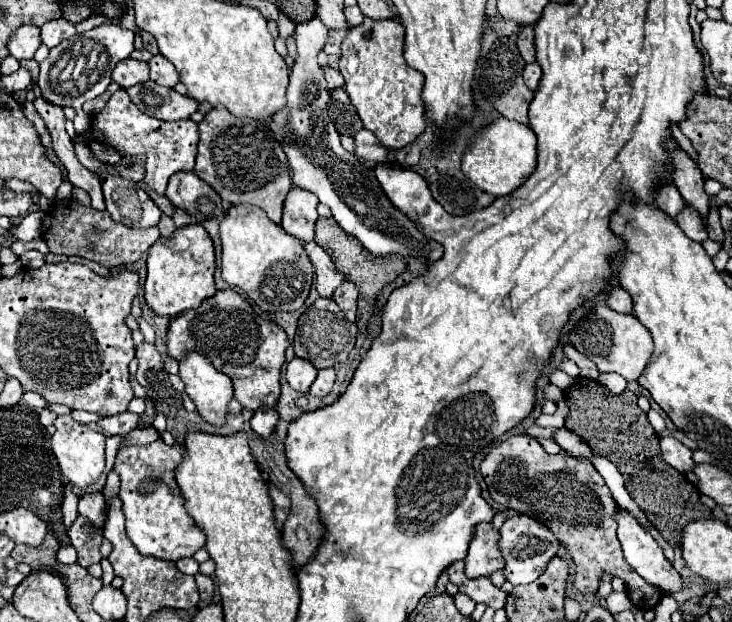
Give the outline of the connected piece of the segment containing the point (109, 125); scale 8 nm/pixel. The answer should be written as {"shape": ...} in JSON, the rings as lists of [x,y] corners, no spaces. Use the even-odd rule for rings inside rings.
{"shape":[[[118,89],[106,107],[92,117],[92,127],[108,137],[108,143],[116,147],[122,155],[146,155],[146,175],[144,183],[150,185],[158,195],[164,195],[168,179],[178,171],[192,171],[198,145],[198,125],[190,119],[170,123],[144,115],[128,97],[124,89]]]}

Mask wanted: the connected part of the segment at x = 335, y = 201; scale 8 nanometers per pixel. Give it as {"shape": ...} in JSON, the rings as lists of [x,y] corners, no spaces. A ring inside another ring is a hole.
{"shape":[[[314,15],[310,21],[296,25],[294,39],[298,55],[290,73],[286,107],[276,111],[268,121],[272,135],[276,141],[280,141],[288,157],[294,185],[312,191],[320,203],[328,205],[338,225],[348,235],[354,235],[372,255],[398,253],[406,259],[416,257],[424,263],[438,261],[444,255],[442,245],[424,237],[418,225],[388,201],[374,177],[374,171],[366,167],[354,153],[344,151],[340,145],[340,135],[328,117],[330,93],[324,81],[324,73],[316,61],[318,53],[328,41],[328,27],[320,21],[320,17]]]}

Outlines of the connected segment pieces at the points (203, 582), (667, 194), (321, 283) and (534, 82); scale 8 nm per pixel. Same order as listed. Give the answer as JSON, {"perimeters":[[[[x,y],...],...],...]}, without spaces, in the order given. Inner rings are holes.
{"perimeters":[[[[196,575],[196,585],[198,585],[198,591],[200,591],[200,599],[202,601],[212,601],[212,595],[214,595],[214,583],[210,577],[206,575]]],[[[664,181],[664,185],[660,185],[660,189],[656,189],[656,203],[670,217],[676,217],[682,211],[682,207],[686,205],[684,199],[680,197],[678,189],[670,181]]],[[[314,241],[304,243],[304,249],[316,269],[316,289],[320,297],[332,297],[336,287],[344,281],[344,275],[336,271],[336,265],[332,263],[330,255],[322,247],[318,247]]],[[[530,63],[530,65],[524,67],[524,81],[526,81],[526,85],[528,85],[532,91],[538,87],[540,77],[542,77],[542,69],[540,69],[538,63]]]]}

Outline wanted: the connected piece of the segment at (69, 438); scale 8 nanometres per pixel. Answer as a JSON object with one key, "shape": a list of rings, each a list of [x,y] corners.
{"shape":[[[58,415],[58,419],[54,421],[54,427],[56,427],[56,433],[52,435],[50,443],[52,443],[52,453],[56,455],[62,475],[70,483],[76,483],[80,487],[94,483],[100,477],[100,473],[104,471],[104,441],[106,441],[106,437],[100,431],[74,421],[72,415]]]}

